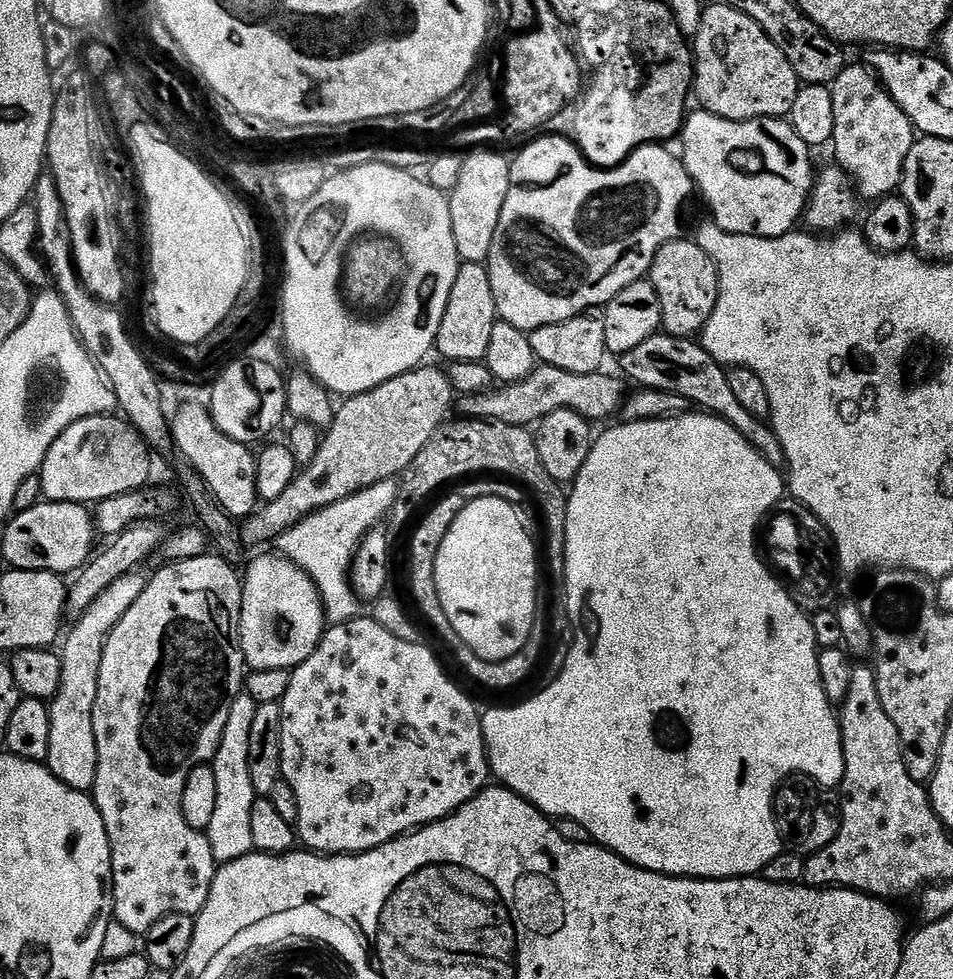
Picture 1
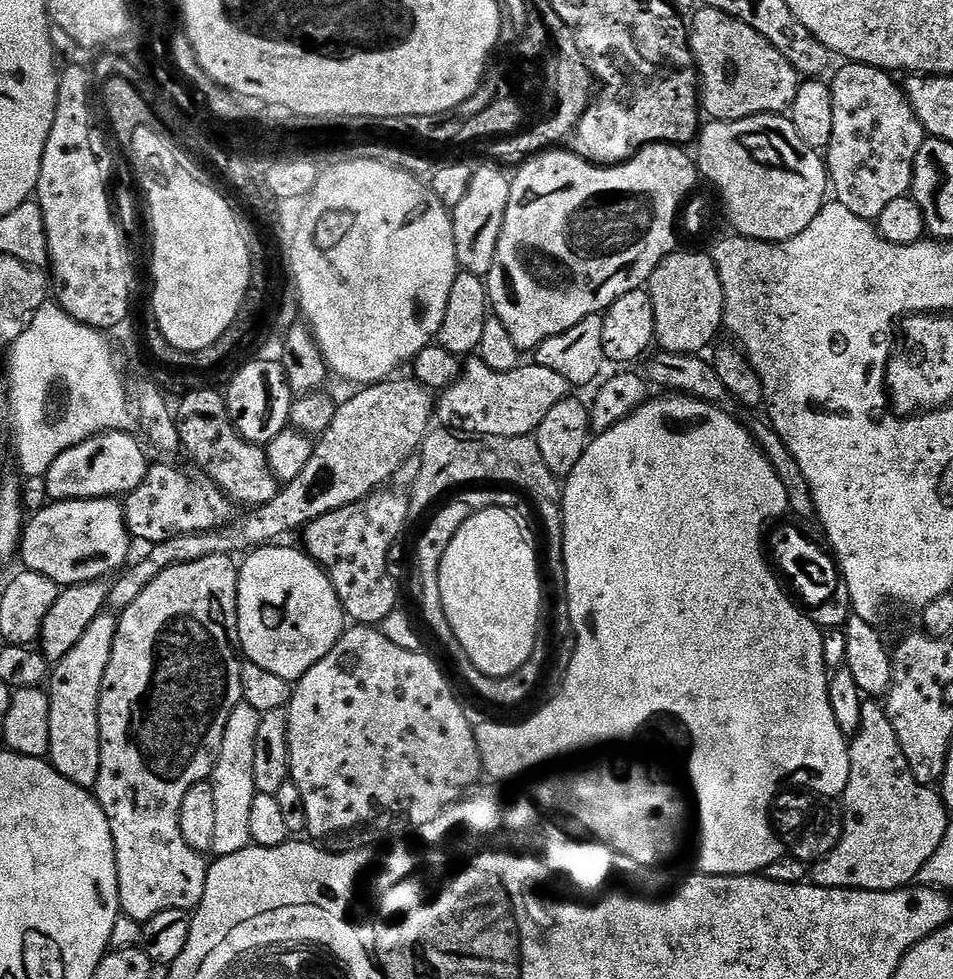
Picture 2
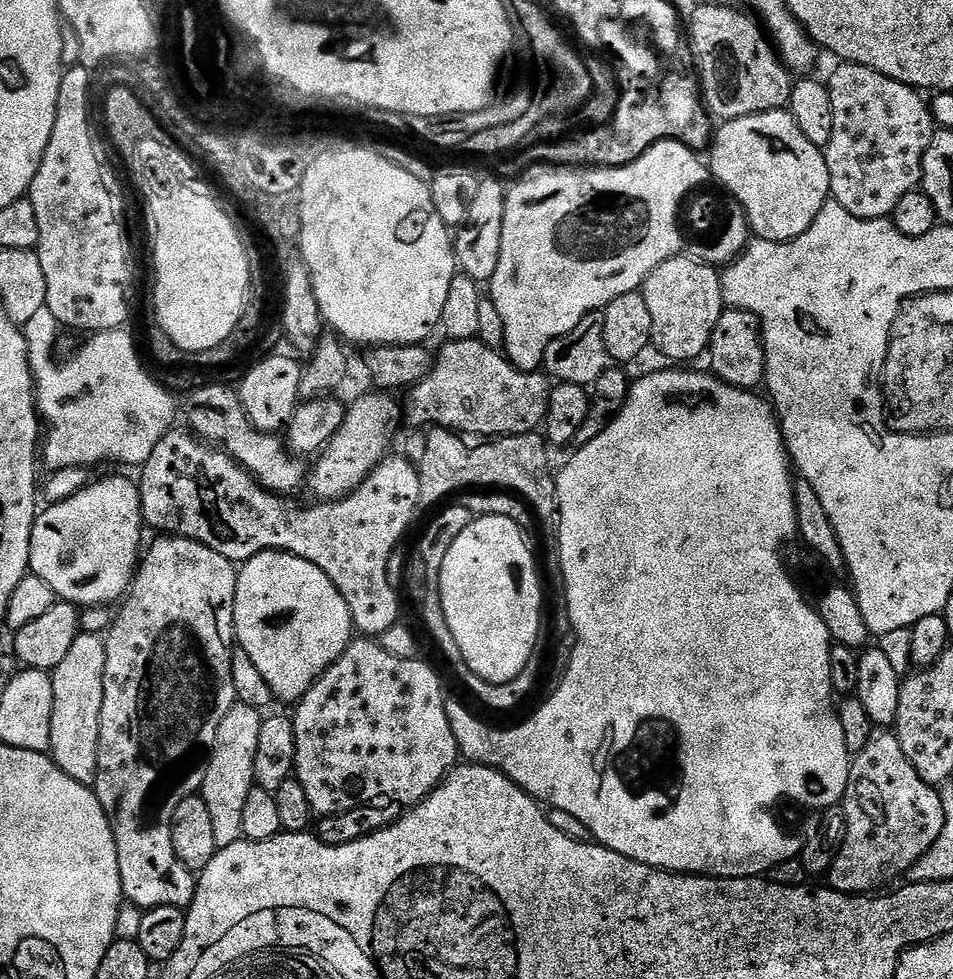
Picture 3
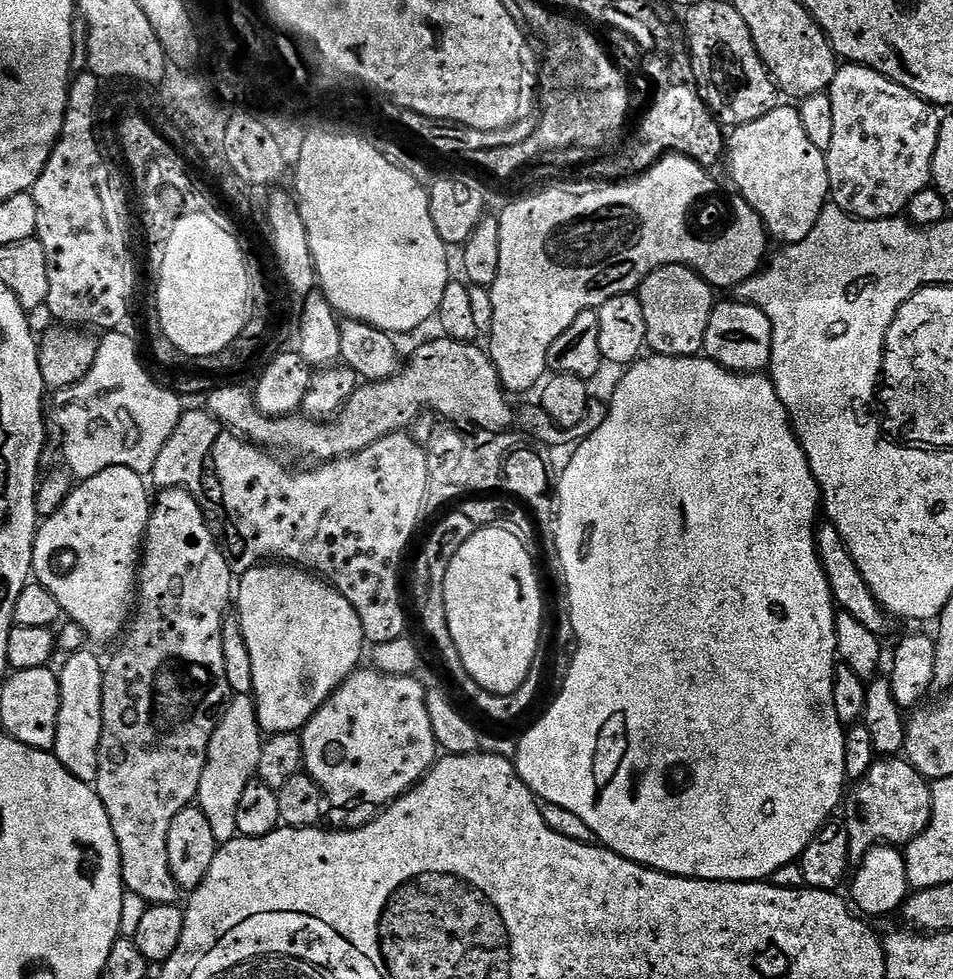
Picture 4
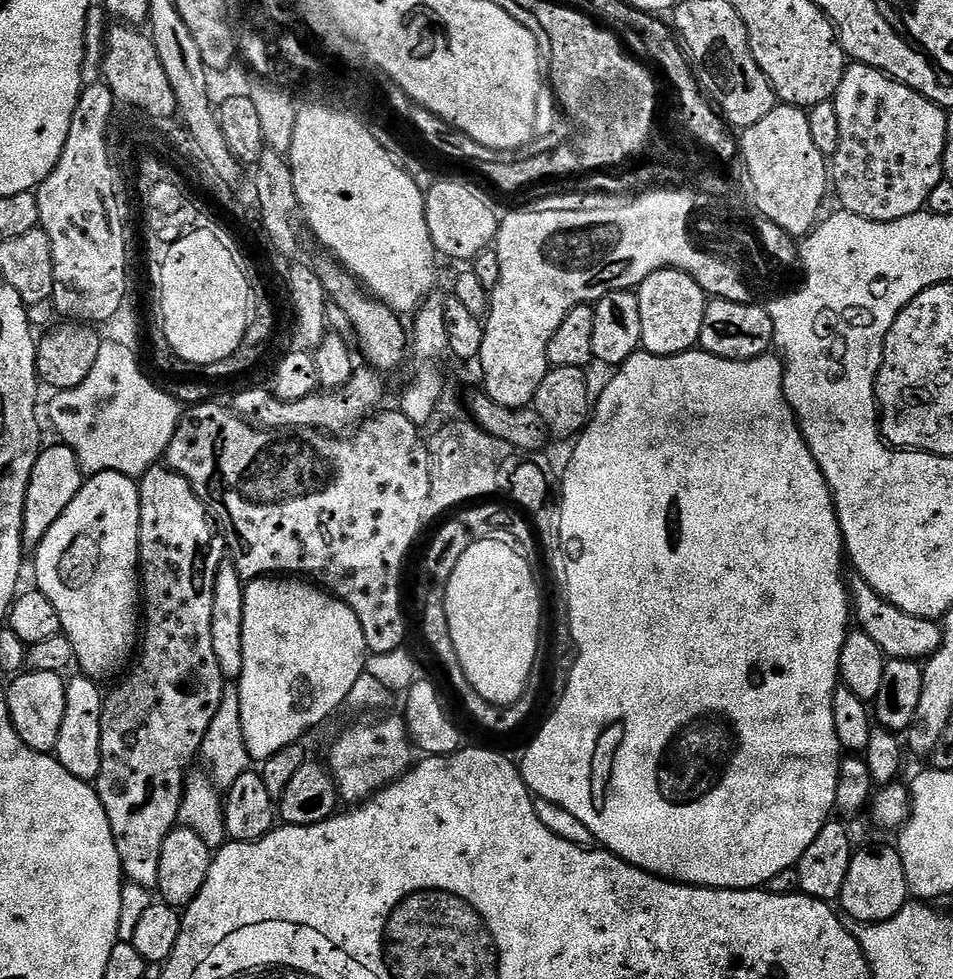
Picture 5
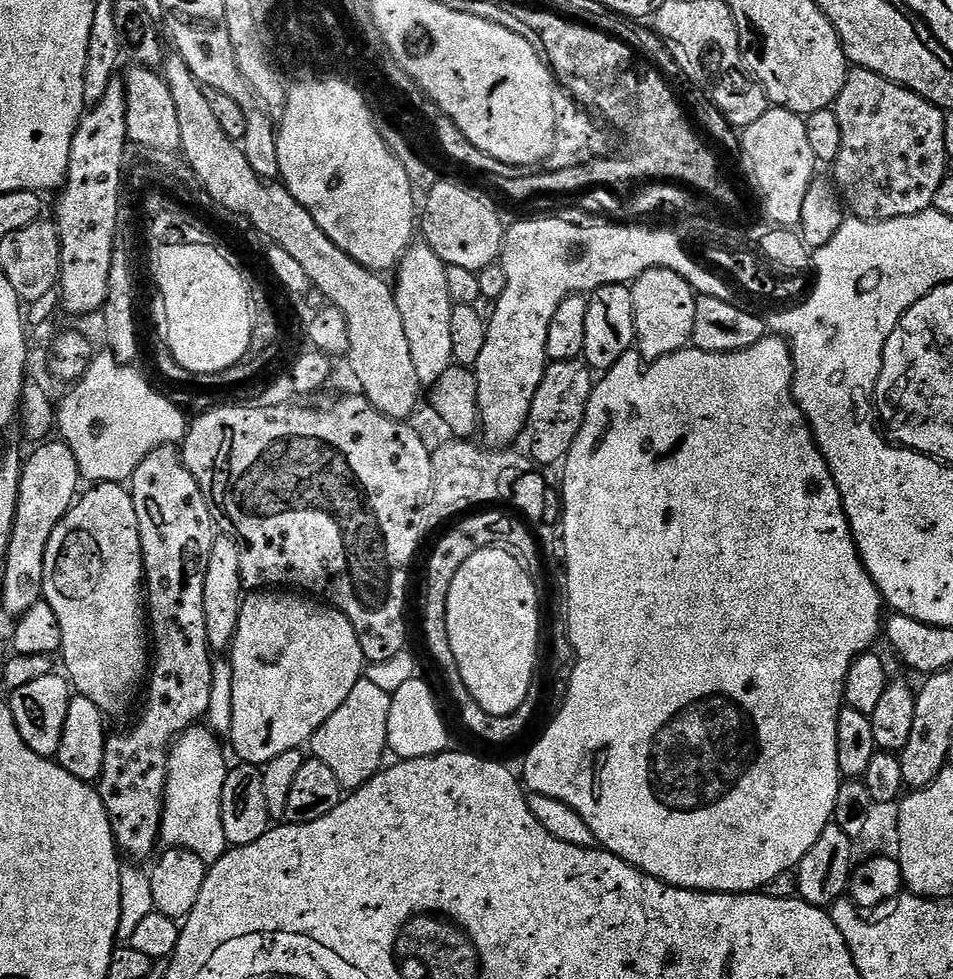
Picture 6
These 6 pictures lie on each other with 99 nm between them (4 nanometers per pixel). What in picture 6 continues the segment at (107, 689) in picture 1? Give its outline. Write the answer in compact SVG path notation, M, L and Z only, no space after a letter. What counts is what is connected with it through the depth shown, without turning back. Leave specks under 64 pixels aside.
M175 444L158 446L158 450L150 450L150 454L142 458L138 470L134 470L132 475L130 491L134 514L138 514L146 581L146 616L150 621L150 636L154 641L154 659L146 680L148 701L145 702L136 725L117 736L109 735L105 739L98 791L102 806L106 806L106 814L110 818L112 833L116 835L117 849L124 854L129 852L132 855L129 857L140 858L136 856L151 857L157 851L156 844L161 843L160 823L164 812L168 754L172 741L186 729L199 725L207 717L210 706L214 656L208 646L202 594L206 587L206 570L210 566L210 550L214 550L218 529L212 519L212 509L207 498L202 494L194 474L190 474L190 470L184 465L181 449Z

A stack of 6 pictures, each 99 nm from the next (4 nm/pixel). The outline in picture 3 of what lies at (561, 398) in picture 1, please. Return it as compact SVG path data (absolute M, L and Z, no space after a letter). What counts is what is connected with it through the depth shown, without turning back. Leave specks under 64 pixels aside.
M479 338L475 340L448 340L445 343L445 348L441 350L440 356L435 357L432 369L425 374L418 381L413 384L411 388L407 389L406 396L408 396L408 404L406 400L406 424L409 424L409 429L420 430L423 429L423 424L427 426L435 426L438 428L446 428L457 434L469 434L468 432L481 432L481 437L495 438L498 436L525 436L527 432L536 432L537 429L545 423L548 415L548 393L550 391L550 380L543 371L537 370L535 372L523 372L521 368L516 368L507 356L501 354L497 349L486 346Z

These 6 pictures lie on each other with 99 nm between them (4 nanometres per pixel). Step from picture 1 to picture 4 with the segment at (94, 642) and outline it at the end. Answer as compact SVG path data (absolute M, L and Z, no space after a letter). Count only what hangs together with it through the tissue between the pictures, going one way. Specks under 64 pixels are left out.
M91 650L69 655L58 668L60 705L54 755L74 778L95 785L98 778L98 750L102 742L102 686L105 665Z

